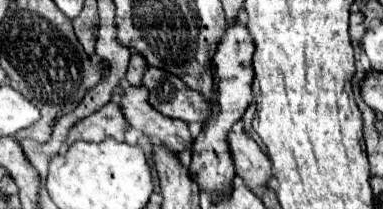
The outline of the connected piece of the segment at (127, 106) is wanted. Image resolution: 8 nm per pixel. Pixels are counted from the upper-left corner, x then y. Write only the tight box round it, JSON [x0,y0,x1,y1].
[119,85,191,155]

